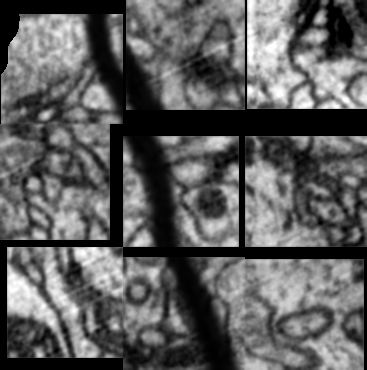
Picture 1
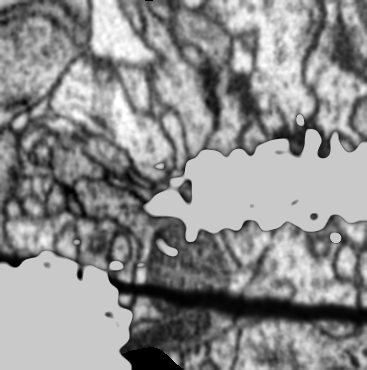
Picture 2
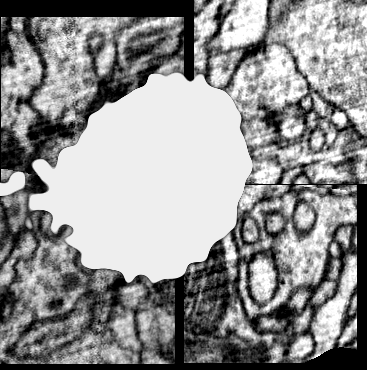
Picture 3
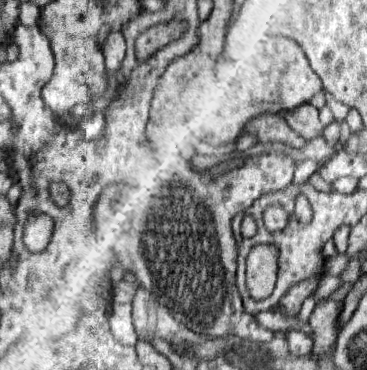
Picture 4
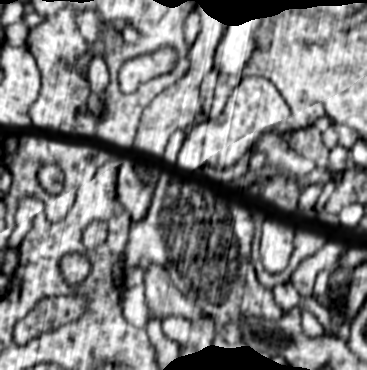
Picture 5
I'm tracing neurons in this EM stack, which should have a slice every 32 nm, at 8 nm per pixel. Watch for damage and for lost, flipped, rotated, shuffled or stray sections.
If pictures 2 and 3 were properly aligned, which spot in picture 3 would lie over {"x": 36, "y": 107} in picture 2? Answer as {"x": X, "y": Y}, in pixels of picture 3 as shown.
{"x": 320, "y": 94}

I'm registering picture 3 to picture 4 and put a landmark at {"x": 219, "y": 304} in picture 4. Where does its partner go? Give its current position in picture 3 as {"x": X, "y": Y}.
{"x": 220, "y": 308}

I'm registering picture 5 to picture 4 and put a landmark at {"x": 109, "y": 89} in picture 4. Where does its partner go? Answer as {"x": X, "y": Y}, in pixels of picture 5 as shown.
{"x": 96, "y": 113}

